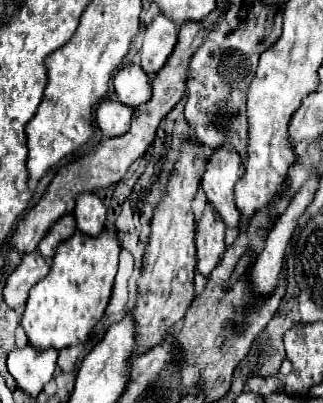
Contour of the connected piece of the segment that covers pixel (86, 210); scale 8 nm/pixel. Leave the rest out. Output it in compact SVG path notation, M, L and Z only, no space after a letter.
M81 194L75 206L77 228L87 236L99 236L105 230L107 208L97 194Z

